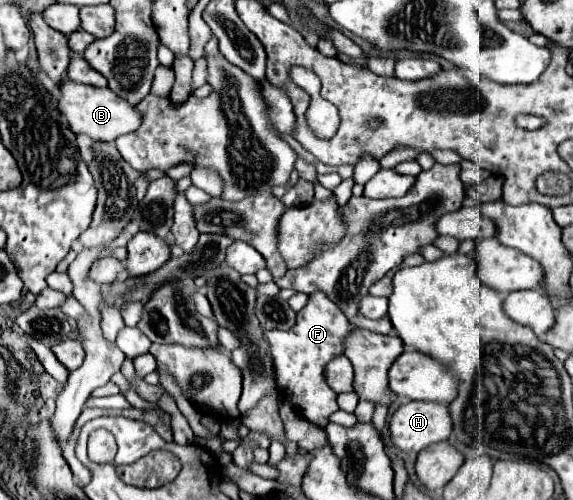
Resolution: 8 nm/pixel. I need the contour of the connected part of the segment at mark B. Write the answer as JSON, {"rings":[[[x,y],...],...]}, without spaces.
{"rings":[[[62,79],[62,85],[58,85],[60,97],[58,97],[58,111],[68,121],[70,129],[74,133],[90,135],[94,141],[114,141],[116,137],[124,133],[132,133],[140,127],[142,117],[136,111],[134,105],[130,105],[126,99],[114,95],[108,87],[90,87],[82,83],[74,83],[72,79]]]}

